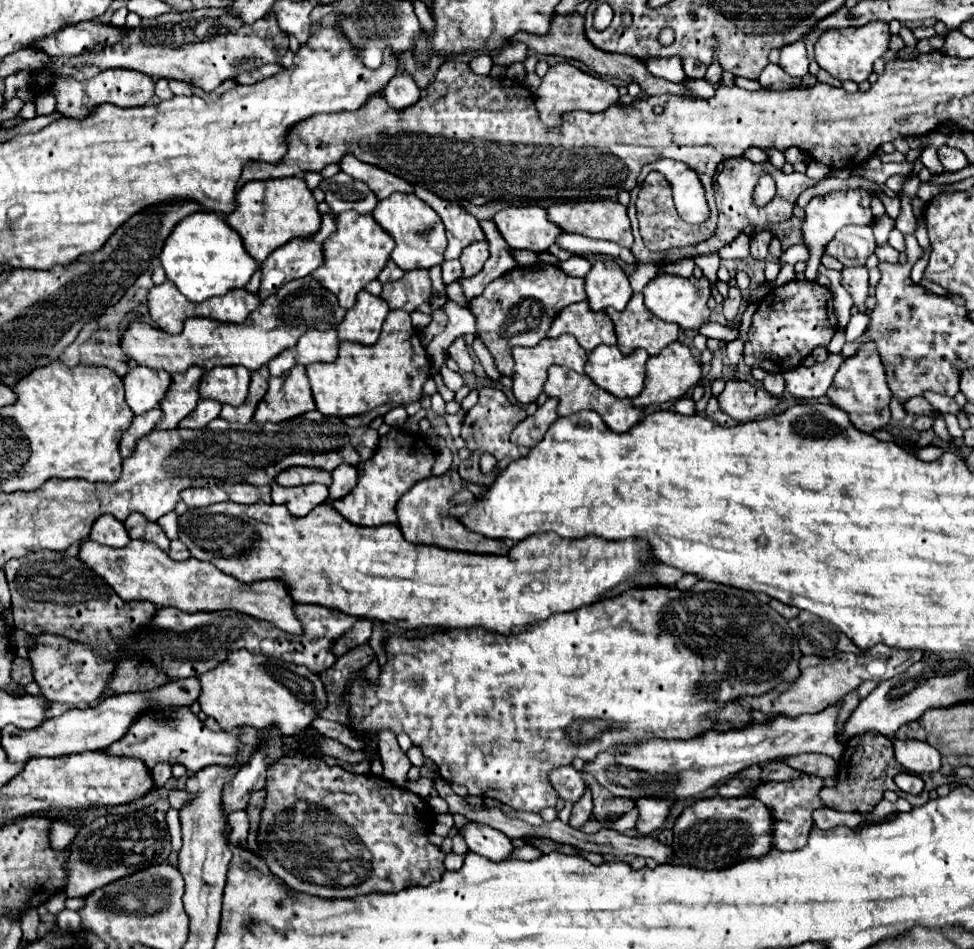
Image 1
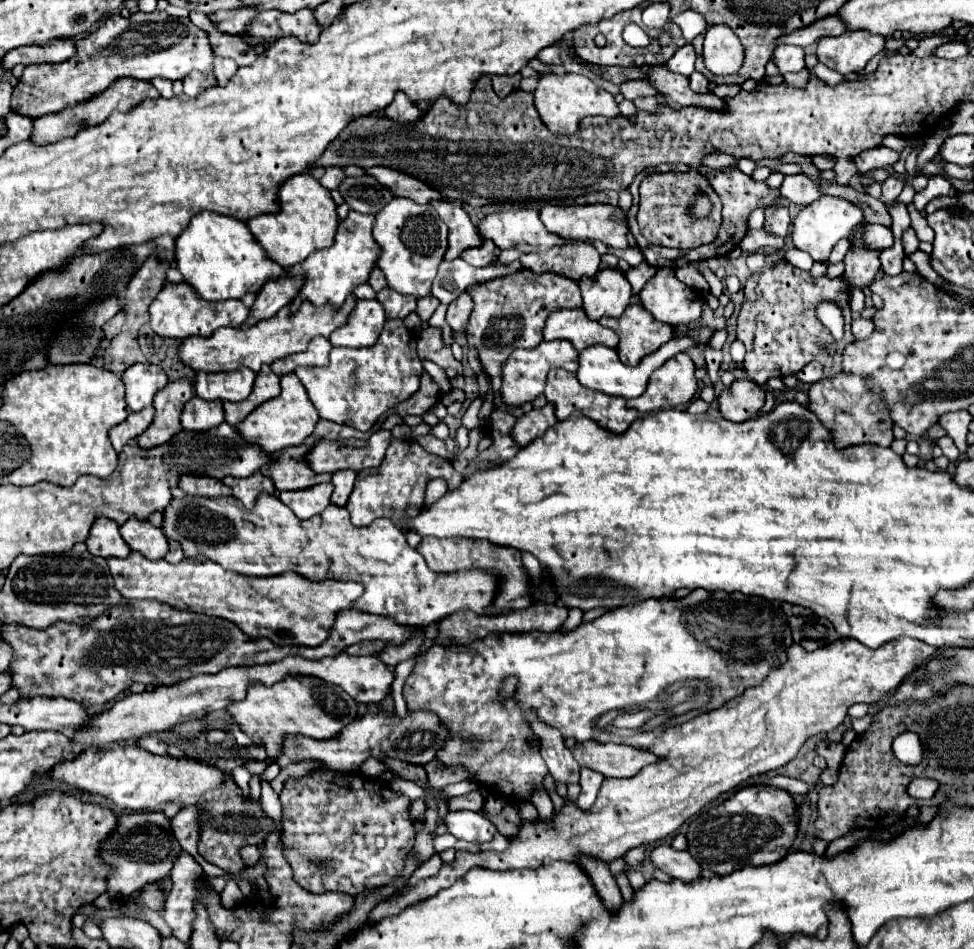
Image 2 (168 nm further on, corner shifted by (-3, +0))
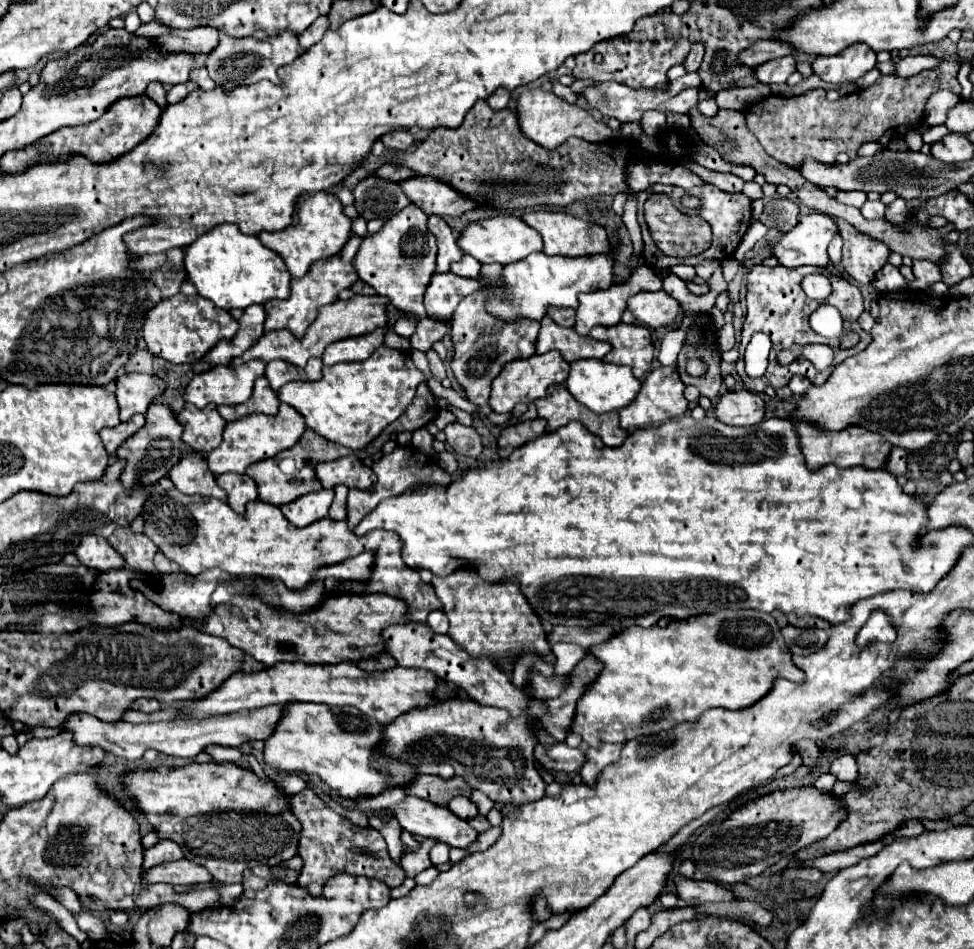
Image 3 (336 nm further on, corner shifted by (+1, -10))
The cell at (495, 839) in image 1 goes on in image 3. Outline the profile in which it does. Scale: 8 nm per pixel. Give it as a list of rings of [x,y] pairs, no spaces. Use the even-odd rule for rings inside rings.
[[[406,796],[404,804],[392,806],[392,810],[400,826],[416,836],[434,838],[456,848],[468,848],[478,840],[478,832],[466,820],[458,818],[448,808],[434,806],[416,796]]]

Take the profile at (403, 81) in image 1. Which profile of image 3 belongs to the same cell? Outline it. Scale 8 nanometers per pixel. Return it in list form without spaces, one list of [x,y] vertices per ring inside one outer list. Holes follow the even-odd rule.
[[[398,128],[398,130],[392,130],[392,132],[384,134],[384,136],[382,136],[382,142],[384,142],[386,148],[390,148],[390,150],[408,150],[408,148],[412,148],[414,138],[412,138],[412,134],[410,134],[408,130]]]

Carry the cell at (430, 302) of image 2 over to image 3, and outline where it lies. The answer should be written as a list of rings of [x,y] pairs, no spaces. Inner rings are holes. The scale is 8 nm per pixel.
[[[400,318],[400,320],[396,320],[396,324],[394,324],[394,332],[396,334],[400,334],[400,336],[410,336],[414,330],[416,330],[416,324],[418,324],[418,320],[410,320],[410,318]]]

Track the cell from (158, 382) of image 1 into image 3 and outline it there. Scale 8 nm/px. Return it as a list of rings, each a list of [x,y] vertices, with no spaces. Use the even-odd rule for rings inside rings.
[[[126,372],[116,380],[116,398],[120,404],[120,420],[130,420],[134,414],[146,414],[148,406],[164,392],[164,382],[152,374]]]

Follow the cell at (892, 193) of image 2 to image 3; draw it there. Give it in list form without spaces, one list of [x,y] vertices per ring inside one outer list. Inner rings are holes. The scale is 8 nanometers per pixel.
[[[876,200],[876,202],[866,202],[862,208],[860,208],[860,212],[864,214],[864,218],[868,218],[868,220],[874,220],[874,218],[884,218],[884,210],[886,210],[886,206],[880,202],[880,200]]]

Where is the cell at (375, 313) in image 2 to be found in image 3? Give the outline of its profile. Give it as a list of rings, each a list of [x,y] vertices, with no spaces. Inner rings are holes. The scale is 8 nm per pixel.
[[[376,328],[372,334],[362,334],[356,338],[346,338],[342,342],[330,344],[322,354],[322,362],[326,366],[332,366],[338,362],[366,360],[378,346],[382,346],[384,334],[386,334],[386,328]]]

